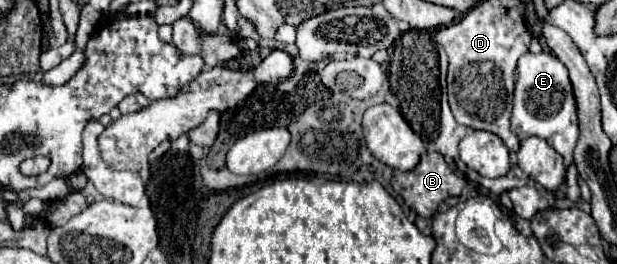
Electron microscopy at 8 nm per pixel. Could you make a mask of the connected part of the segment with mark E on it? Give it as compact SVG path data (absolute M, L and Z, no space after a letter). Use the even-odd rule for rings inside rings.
M548 52L524 54L518 60L518 82L514 90L512 132L522 140L528 136L544 138L562 158L564 166L572 164L572 152L578 140L578 110L566 66Z

